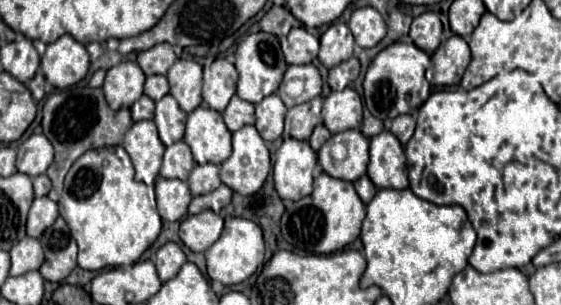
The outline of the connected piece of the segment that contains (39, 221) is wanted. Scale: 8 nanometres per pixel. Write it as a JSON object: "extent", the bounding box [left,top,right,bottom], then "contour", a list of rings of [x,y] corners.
{"extent":[27,196,59,238],"contour":[[[49,196],[35,198],[29,210],[29,218],[27,218],[27,236],[39,238],[43,230],[47,230],[57,220],[57,216],[59,216],[57,204]]]}

